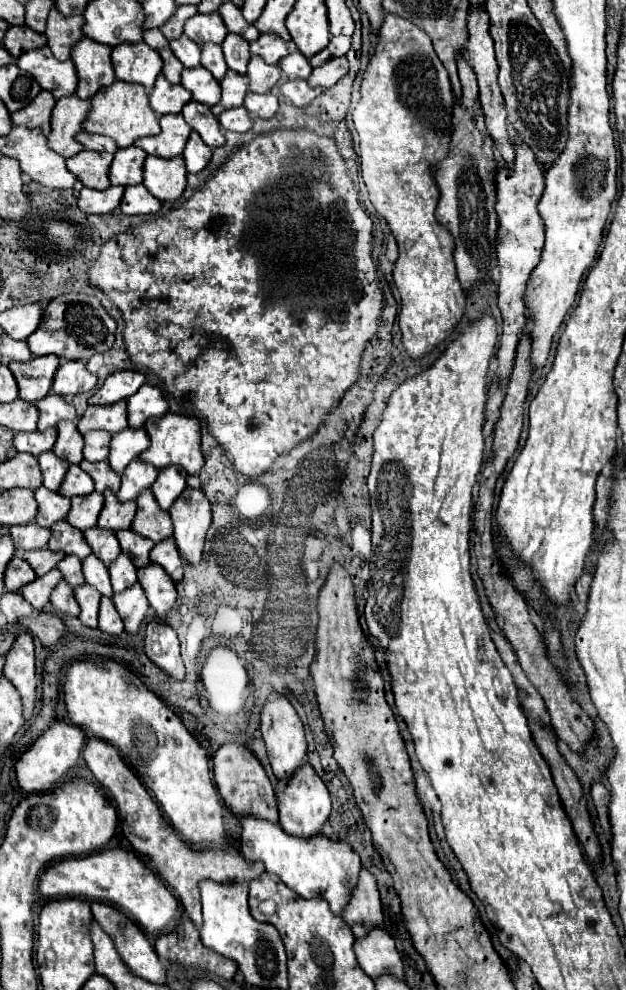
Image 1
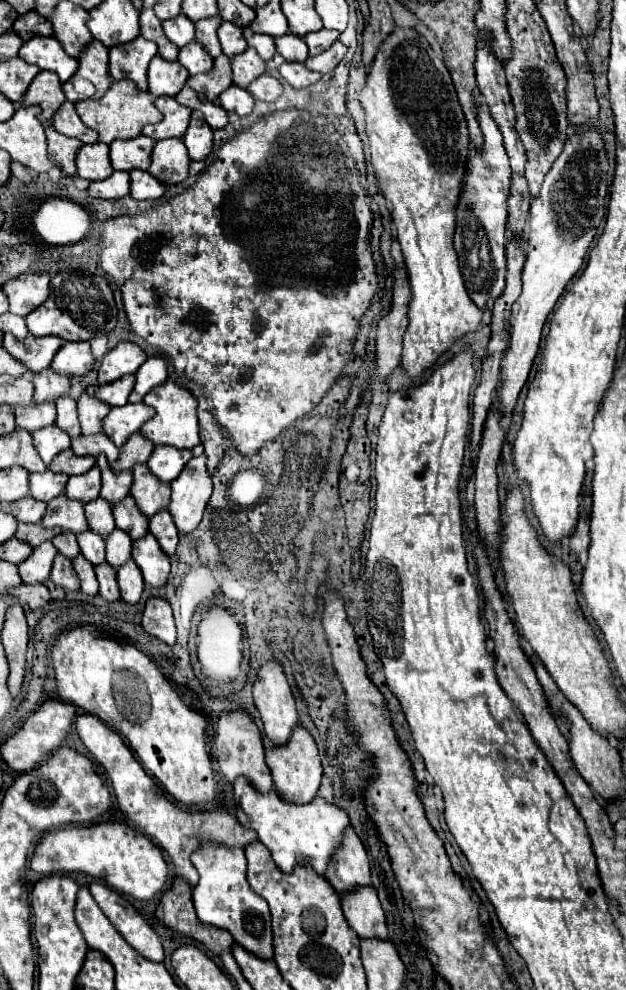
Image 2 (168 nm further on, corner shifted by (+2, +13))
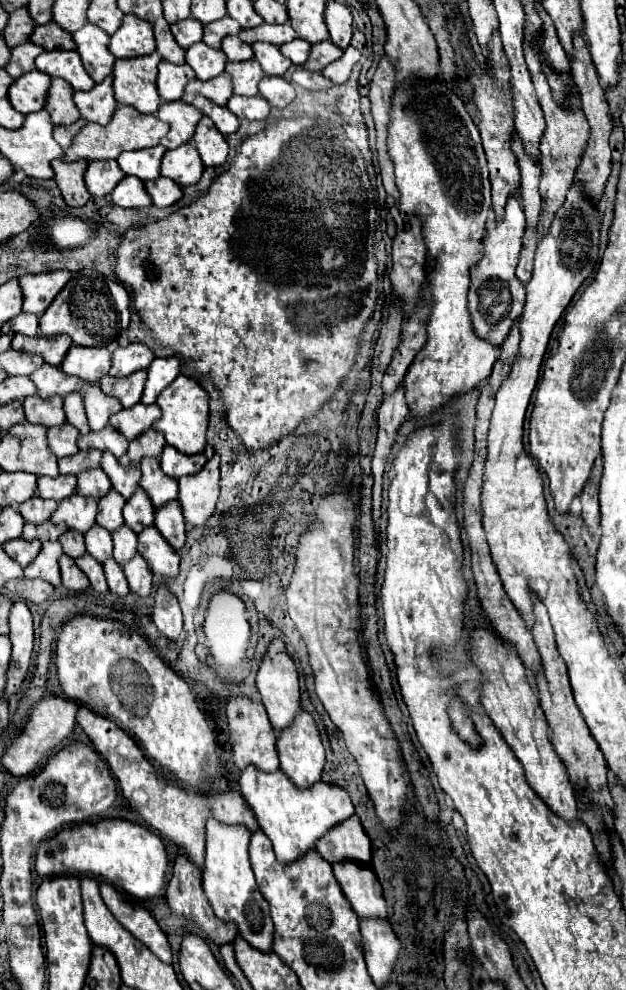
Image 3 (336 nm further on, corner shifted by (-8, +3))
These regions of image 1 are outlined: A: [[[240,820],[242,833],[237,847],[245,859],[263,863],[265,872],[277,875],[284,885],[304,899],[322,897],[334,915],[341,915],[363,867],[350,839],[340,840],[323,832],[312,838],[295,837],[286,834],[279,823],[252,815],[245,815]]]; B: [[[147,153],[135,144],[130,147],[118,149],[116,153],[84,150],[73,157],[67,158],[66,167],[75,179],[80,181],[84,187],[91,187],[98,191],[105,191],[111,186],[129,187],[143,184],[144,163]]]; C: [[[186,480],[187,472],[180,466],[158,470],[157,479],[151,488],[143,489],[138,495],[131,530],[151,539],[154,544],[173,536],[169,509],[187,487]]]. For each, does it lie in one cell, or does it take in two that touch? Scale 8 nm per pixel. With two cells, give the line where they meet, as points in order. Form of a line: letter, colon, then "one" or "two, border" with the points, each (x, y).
A: one
B: two, border (113, 154), (108, 170), (108, 178), (111, 185)
C: two, border (151, 488), (150, 490), (155, 501), (168, 511)

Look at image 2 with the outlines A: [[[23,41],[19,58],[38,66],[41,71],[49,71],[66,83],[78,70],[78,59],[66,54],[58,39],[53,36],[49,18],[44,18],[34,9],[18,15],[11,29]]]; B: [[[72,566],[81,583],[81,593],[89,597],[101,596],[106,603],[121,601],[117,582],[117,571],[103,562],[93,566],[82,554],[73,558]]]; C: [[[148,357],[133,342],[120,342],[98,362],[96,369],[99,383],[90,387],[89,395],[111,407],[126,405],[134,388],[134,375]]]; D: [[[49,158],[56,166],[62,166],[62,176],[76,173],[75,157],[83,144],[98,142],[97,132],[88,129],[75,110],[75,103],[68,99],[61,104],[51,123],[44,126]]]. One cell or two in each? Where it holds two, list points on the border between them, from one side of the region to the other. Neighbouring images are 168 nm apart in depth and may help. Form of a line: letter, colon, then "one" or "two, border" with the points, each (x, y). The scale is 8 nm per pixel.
A: two, border (52, 36), (32, 35), (23, 42)
B: two, border (94, 566), (93, 570), (98, 583), (99, 594)
C: two, border (133, 376), (122, 376), (107, 383), (99, 383)
D: two, border (50, 125), (53, 125), (65, 135), (77, 137), (83, 143)

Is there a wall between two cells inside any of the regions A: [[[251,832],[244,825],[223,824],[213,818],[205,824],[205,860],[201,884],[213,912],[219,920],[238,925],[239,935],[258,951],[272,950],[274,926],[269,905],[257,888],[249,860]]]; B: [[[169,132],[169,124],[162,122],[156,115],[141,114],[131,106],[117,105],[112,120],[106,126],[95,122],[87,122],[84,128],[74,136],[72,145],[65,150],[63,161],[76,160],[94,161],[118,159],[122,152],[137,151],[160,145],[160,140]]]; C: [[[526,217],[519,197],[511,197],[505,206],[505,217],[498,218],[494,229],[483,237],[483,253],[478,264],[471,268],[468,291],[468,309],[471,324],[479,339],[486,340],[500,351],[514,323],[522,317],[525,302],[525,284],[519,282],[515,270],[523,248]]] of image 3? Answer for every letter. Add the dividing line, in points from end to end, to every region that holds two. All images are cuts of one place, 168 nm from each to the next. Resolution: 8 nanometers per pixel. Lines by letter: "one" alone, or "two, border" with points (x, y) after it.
A: one
B: one
C: one

